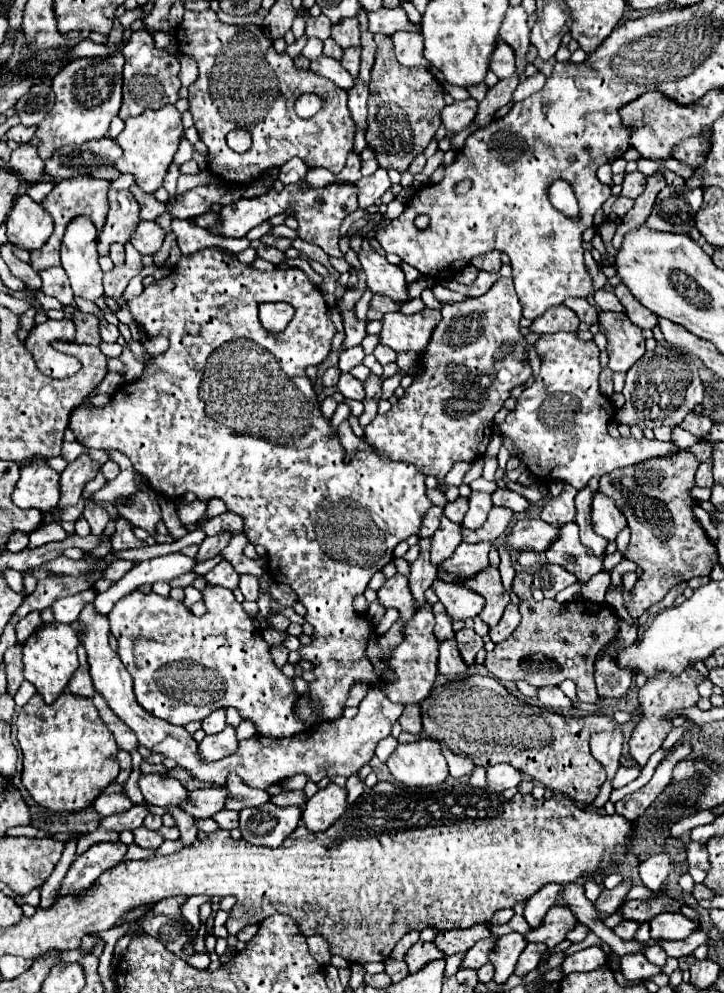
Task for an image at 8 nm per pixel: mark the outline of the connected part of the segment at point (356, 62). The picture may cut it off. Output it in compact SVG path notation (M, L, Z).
M360 48L344 50L344 56L342 56L340 62L352 76L356 76L358 74L358 66L360 66Z

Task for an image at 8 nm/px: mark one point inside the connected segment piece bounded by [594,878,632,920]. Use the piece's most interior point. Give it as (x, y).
(609, 900)

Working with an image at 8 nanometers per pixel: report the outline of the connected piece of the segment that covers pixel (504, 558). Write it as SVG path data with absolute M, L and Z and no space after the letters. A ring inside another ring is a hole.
M502 542L498 546L500 556L499 571L505 589L510 591L512 590L512 583L516 572L511 562L510 551L507 548L506 542Z

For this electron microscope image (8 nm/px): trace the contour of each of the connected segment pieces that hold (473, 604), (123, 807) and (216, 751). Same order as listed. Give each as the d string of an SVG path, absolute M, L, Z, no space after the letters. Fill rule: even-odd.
M434 580L432 590L440 598L440 602L446 606L448 616L454 620L474 618L482 610L482 596L474 594L474 590L466 590L466 586L462 584Z
M118 792L118 794L100 794L94 800L94 808L96 808L96 812L100 816L112 816L112 814L120 814L120 812L130 810L132 802L130 802L130 798L124 792Z
M226 726L226 730L218 732L218 734L210 734L200 742L200 756L202 760L220 760L226 758L230 754L234 754L234 750L238 750L238 738L236 738L236 728L234 726Z

